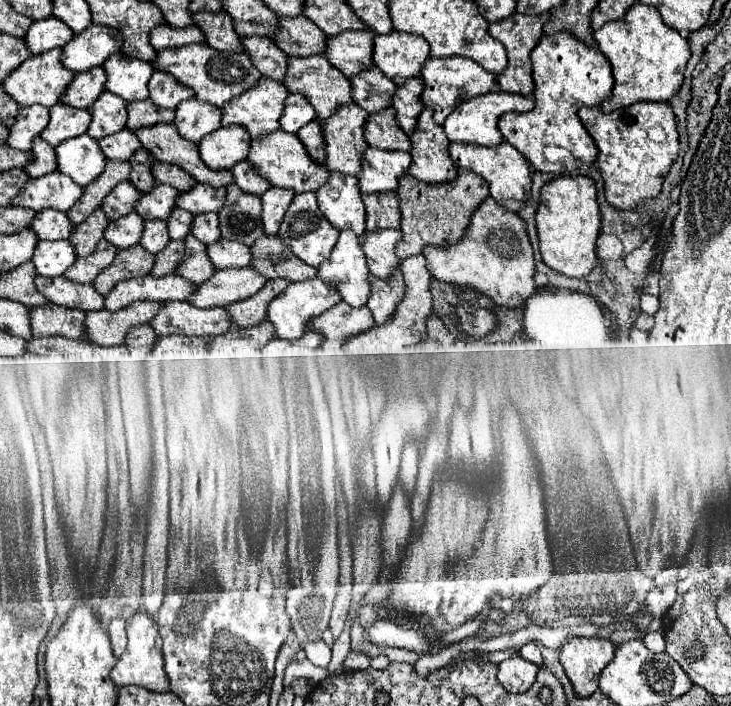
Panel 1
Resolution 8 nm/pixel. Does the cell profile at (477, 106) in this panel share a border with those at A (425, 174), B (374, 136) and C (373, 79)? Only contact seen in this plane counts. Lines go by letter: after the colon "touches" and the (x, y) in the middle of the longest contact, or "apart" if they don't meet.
A: touches (445, 133)
B: apart
C: apart

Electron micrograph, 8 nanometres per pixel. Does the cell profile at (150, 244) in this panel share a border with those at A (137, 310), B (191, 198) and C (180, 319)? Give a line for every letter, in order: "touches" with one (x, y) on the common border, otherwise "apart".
A: apart
B: apart
C: apart

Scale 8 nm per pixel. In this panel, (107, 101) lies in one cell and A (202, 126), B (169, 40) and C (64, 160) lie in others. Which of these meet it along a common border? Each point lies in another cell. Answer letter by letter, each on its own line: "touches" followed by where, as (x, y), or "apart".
A: apart
B: apart
C: touches (91, 136)

